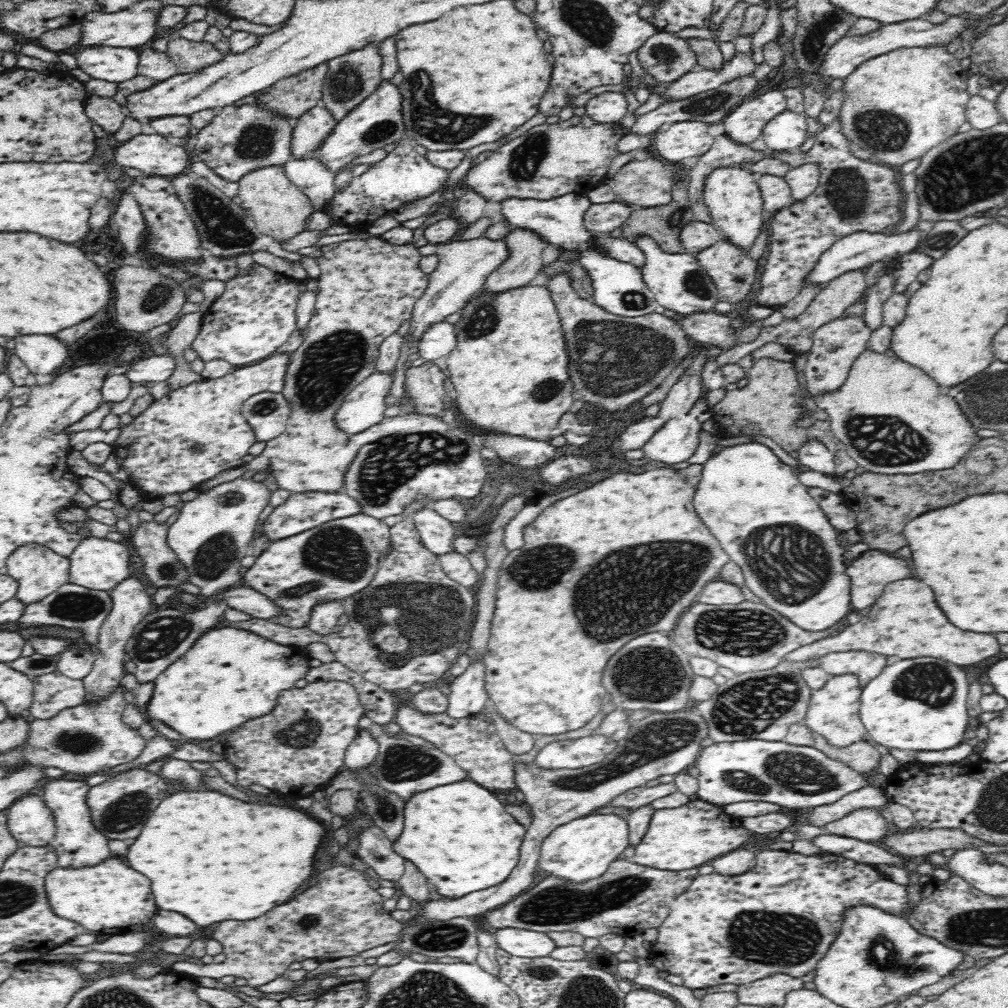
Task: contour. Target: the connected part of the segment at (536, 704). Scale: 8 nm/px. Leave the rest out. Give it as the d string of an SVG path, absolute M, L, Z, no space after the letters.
M652 468L646 474L614 474L612 478L582 490L574 496L568 496L548 508L544 508L532 522L523 530L524 544L502 559L498 572L496 591L496 614L492 618L490 638L485 653L482 654L486 664L486 690L496 710L506 720L512 722L520 730L536 736L543 734L560 734L568 730L576 730L588 724L602 708L602 699L607 690L602 686L602 674L608 660L620 650L629 640L634 638L612 638L602 642L592 638L592 632L612 632L612 636L638 636L644 632L670 632L676 628L680 616L697 602L696 598L704 590L704 586L712 580L719 579L720 570L731 561L730 555L720 546L718 539L704 526L698 518L692 498L695 486L684 479L684 473L674 473L672 468Z

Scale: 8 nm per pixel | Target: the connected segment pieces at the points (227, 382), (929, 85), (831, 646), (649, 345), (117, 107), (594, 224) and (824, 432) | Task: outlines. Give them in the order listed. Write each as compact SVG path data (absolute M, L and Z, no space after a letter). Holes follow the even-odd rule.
M274 353L260 363L242 366L220 378L192 382L184 388L171 390L160 400L134 417L130 424L121 424L119 435L112 446L112 453L119 469L131 476L130 484L141 496L141 500L161 500L168 494L182 494L208 478L224 472L227 468L245 465L246 458L256 442L256 433L241 413L244 402L260 392L274 390L282 392L289 355Z
M934 44L934 46L924 46L924 48L900 48L894 52L888 52L884 56L876 56L866 62L860 64L858 68L851 75L843 79L842 90L842 104L839 110L838 120L841 122L841 133L854 144L858 144L858 149L862 148L870 154L868 160L874 164L888 165L892 168L899 169L906 162L910 160L921 159L930 148L938 146L940 142L944 142L949 136L958 133L958 128L968 120L966 106L970 100L970 93L968 93L968 78L970 78L970 70L963 68L960 65L960 59L956 58L952 52L948 52L947 46L944 44Z
M904 578L904 580L890 582L884 588L884 594L878 598L878 602L870 608L870 612L864 615L859 623L848 624L835 635L828 635L826 638L796 648L785 654L781 660L784 663L810 663L832 652L851 650L880 652L884 656L898 656L902 660L932 656L932 658L944 658L958 666L968 666L998 654L1000 644L992 634L964 632L956 628L948 620L948 616L940 610L932 590L922 580Z
M554 273L546 284L562 318L570 352L570 376L574 390L597 409L622 410L646 397L676 368L684 356L692 356L694 341L685 337L679 321L658 313L625 317L604 310L593 300L586 301L572 287L570 273ZM610 396L618 396L618 402Z
M90 95L85 102L86 114L108 133L115 133L126 118L124 106L114 97Z
M620 201L591 204L583 216L583 227L592 235L608 235L630 218L632 208Z
M766 357L753 359L753 365L748 370L748 385L745 388L727 392L724 400L710 408L708 412L712 412L713 418L724 425L725 428L721 432L724 436L763 434L775 440L788 453L798 451L810 437L820 439L836 459L836 470L833 475L839 478L858 465L847 455L844 443L832 434L828 414L823 408L817 407L816 397L811 396L810 392L806 392L800 386L798 371L793 361L780 361ZM798 404L813 411L816 410L813 416L817 418L817 422L811 428L794 427L794 422L804 412L804 408L800 408Z

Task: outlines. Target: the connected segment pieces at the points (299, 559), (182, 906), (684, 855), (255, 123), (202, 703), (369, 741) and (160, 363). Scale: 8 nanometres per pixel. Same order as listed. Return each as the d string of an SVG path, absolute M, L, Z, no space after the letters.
M356 513L338 518L301 534L273 541L268 546L268 550L256 558L255 564L243 571L241 581L242 584L258 590L260 594L270 597L278 607L284 609L280 617L272 618L272 621L288 627L306 627L309 623L310 611L317 602L342 601L347 596L365 589L372 582L379 568L378 560L390 546L390 538L390 526L376 517Z
M182 790L176 794L170 794L156 810L154 814L148 818L148 822L144 824L144 830L140 834L140 838L130 846L126 858L132 864L132 868L136 868L138 872L146 874L154 886L154 896L156 896L156 904L162 910L178 910L182 914L186 914L190 920L194 920L198 926L210 926L214 922L222 922L222 920L252 920L262 916L264 912L268 912L270 908L274 908L276 904L282 904L286 900L290 900L290 896L296 894L296 888L310 876L316 872L314 866L314 856L318 850L318 844L322 846L322 842L326 840L326 823L318 818L306 814L304 810L292 808L290 804L266 804L266 802L244 802L244 800L236 800L232 796L220 794L220 792L210 792L210 790Z
M692 800L678 808L658 809L652 814L643 839L635 844L634 863L663 871L680 872L704 865L740 848L750 840L750 831L742 828L736 816L719 810L719 805Z
M228 105L222 107L217 115L212 119L212 122L199 129L194 136L193 152L197 160L204 162L206 166L212 169L214 174L224 181L236 182L253 168L260 168L268 165L284 165L292 158L291 138L293 133L294 121L290 118L280 118L273 116L269 112L264 112L260 106L241 105L234 107Z
M212 628L194 642L184 658L178 658L156 678L154 698L145 712L148 720L158 718L166 722L184 736L183 740L199 743L216 739L218 734L234 726L239 727L254 716L268 714L274 708L280 692L294 688L296 680L306 678L310 671L309 655L296 646L286 647L242 628Z
M359 729L348 745L345 764L348 769L359 769L361 766L372 765L379 753L376 735L370 729Z
M167 351L161 355L153 355L142 360L138 360L130 364L129 371L126 373L130 381L137 385L146 385L147 382L160 382L168 380L176 366L178 359L174 357L174 353Z

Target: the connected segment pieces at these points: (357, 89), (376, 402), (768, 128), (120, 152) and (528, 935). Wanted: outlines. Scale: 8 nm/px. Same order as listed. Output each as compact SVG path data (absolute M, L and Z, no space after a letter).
M373 43L364 46L360 50L337 56L326 62L328 70L323 82L322 102L324 102L326 108L334 113L336 122L344 118L348 111L359 105L380 86L380 82L383 82L381 77L382 62L379 46Z
M374 372L358 384L342 402L334 416L338 431L348 436L360 434L385 418L384 399L392 384L392 376Z
M786 110L765 124L762 132L768 148L795 151L806 141L807 116Z
M137 134L115 149L116 164L166 178L188 170L184 146L174 146L161 134Z
M516 928L494 930L497 946L512 956L540 958L549 956L557 946L545 933Z

